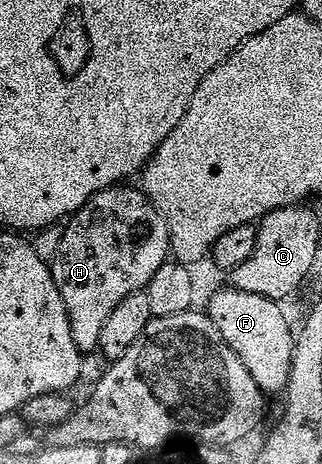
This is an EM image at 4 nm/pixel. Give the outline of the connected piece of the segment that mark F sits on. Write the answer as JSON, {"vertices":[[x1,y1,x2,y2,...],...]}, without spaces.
{"vertices":[[224,287,224,292,215,292,205,307,205,315,217,326,221,338,245,362,245,370,253,374,253,382,264,394,282,393,291,380,291,363,295,357,296,333,291,333,291,324,283,313,282,303,265,298,261,294,239,292]]}

